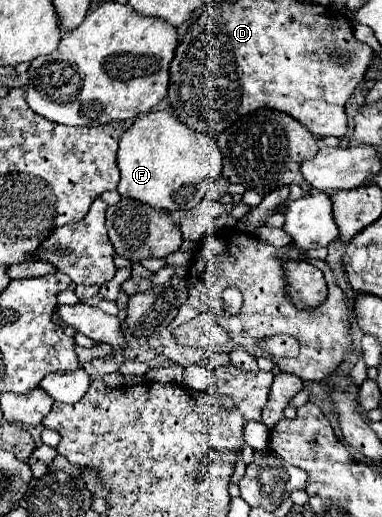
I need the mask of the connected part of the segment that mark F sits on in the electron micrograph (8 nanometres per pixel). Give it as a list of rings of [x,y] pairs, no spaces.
[[[169,110],[141,114],[119,138],[117,168],[121,180],[117,192],[123,198],[145,202],[157,210],[181,212],[195,208],[215,178],[221,176],[223,156],[209,134],[181,124]]]

